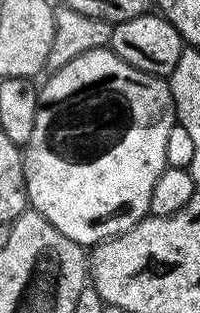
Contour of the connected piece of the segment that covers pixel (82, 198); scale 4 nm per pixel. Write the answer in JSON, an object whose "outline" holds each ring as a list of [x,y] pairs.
{"outline":[[[110,48],[94,49],[85,55],[77,55],[73,63],[65,63],[65,67],[54,70],[51,78],[44,83],[43,89],[38,90],[39,106],[33,123],[33,135],[29,135],[29,143],[25,147],[23,162],[25,163],[25,183],[27,184],[27,200],[30,208],[39,212],[62,235],[67,235],[73,242],[84,246],[94,247],[111,237],[121,235],[129,231],[151,212],[151,200],[153,199],[153,187],[157,179],[161,179],[163,170],[167,168],[165,149],[169,140],[169,131],[173,131],[176,125],[173,95],[170,94],[168,82],[162,77],[154,77],[145,71],[137,71],[137,67],[129,67]]]}

